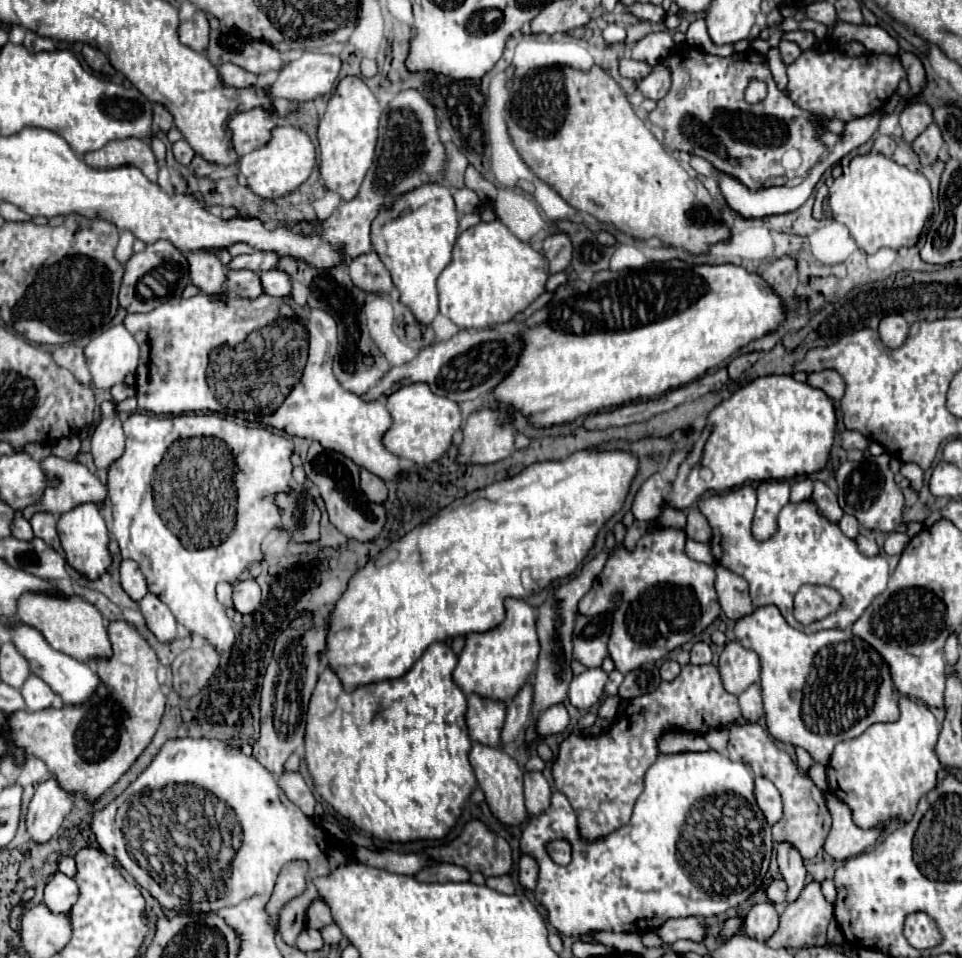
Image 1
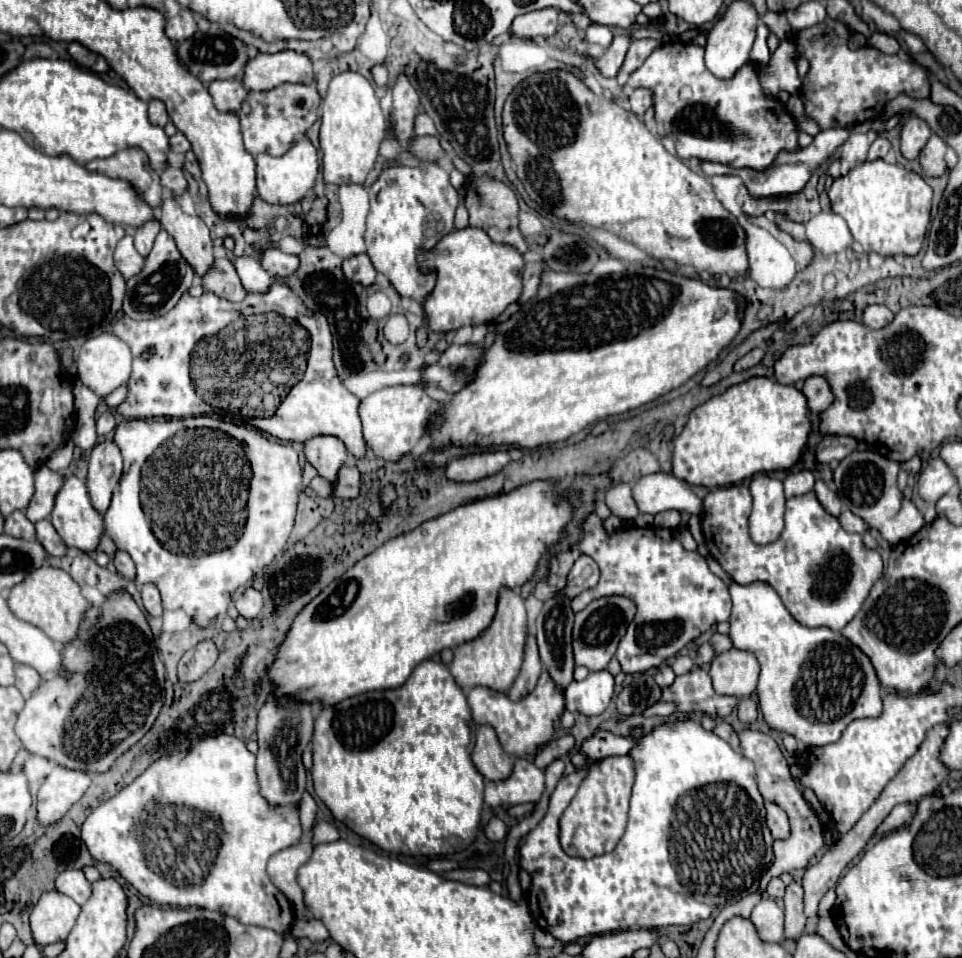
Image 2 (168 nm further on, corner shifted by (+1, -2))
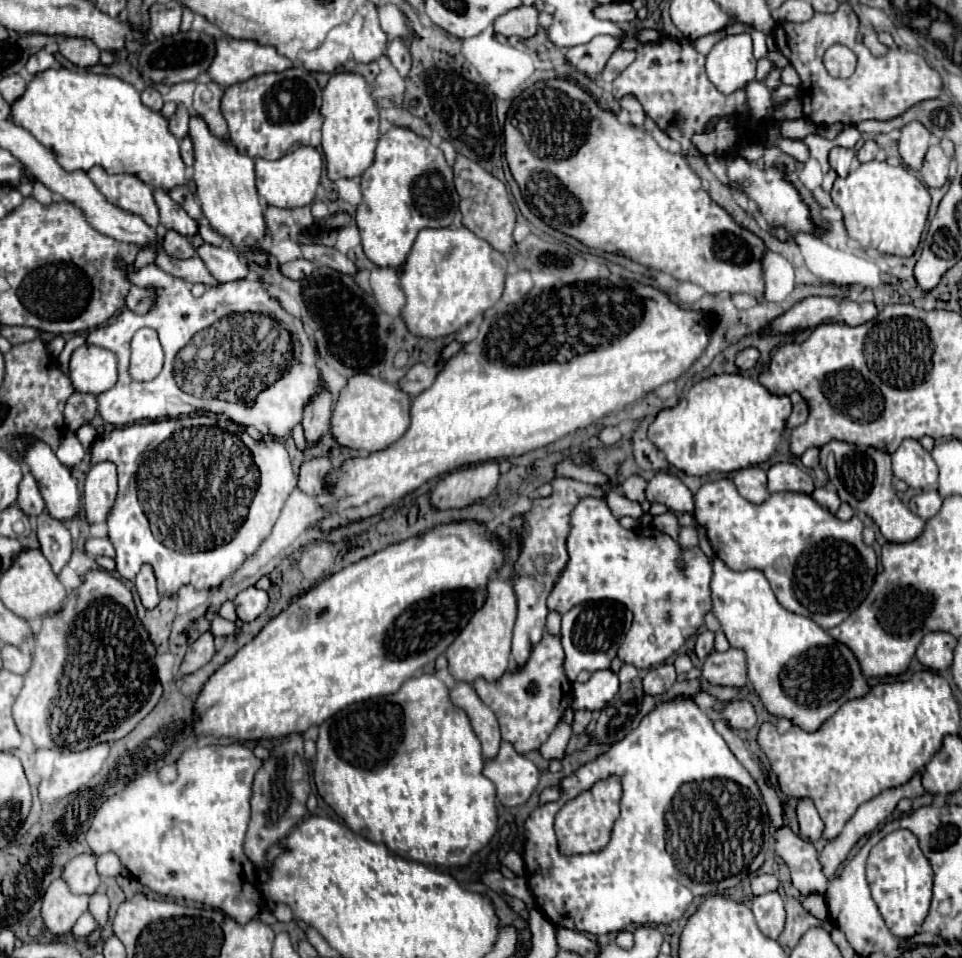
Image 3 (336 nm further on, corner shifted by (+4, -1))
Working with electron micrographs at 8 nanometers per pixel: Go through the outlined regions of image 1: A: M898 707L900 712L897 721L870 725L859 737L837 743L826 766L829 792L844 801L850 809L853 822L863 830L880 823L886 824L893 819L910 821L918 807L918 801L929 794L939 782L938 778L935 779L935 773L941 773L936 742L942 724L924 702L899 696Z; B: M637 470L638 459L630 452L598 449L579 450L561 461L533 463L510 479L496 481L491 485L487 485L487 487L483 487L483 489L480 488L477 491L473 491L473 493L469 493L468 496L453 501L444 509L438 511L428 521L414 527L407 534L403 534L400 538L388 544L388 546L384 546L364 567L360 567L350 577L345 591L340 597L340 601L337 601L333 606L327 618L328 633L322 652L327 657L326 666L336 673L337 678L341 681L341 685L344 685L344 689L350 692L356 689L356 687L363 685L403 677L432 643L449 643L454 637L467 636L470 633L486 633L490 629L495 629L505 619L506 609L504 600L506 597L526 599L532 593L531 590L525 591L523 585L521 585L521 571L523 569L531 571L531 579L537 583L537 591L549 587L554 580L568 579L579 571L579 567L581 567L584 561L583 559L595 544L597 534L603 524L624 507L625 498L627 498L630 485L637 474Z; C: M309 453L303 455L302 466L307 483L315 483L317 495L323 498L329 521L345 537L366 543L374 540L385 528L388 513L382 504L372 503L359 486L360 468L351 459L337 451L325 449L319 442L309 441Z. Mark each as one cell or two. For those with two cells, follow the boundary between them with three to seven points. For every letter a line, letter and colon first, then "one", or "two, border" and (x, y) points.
A: one
B: one
C: one

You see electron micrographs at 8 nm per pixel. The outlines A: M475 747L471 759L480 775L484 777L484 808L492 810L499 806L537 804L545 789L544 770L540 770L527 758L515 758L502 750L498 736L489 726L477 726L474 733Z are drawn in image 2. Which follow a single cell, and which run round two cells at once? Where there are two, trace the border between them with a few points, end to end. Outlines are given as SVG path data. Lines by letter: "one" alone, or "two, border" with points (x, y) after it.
A: two, border (515, 758), (512, 770), (505, 779), (485, 780)

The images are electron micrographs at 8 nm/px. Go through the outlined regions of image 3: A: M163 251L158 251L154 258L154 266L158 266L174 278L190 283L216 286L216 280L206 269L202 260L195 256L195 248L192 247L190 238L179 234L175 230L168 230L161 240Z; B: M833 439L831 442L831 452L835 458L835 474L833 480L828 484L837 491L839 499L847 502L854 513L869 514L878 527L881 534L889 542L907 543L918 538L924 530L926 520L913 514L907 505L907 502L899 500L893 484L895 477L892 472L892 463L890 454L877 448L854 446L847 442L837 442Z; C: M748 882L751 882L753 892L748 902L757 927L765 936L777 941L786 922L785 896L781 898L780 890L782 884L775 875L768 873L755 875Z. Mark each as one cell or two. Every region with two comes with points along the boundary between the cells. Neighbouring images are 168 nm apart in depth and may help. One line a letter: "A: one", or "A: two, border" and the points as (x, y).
A: two, border (163, 251), (178, 258), (194, 256)
B: one
C: two, border (779, 890), (765, 893), (751, 897)

